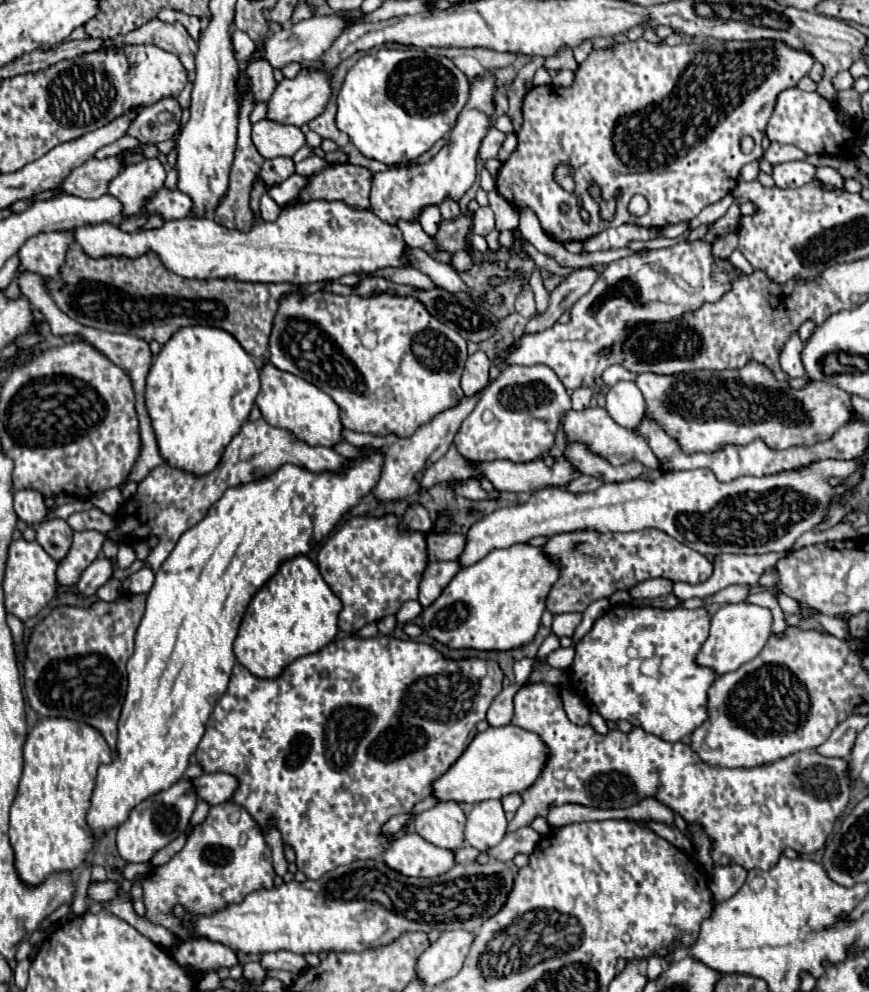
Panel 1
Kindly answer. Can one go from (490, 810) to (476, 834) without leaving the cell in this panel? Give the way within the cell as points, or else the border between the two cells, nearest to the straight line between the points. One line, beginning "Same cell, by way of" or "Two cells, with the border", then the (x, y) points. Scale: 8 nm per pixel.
Same cell, by way of (479, 819)

